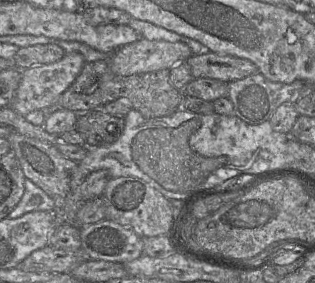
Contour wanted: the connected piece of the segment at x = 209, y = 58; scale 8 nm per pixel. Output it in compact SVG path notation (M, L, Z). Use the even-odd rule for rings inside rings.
M212 52L192 55L186 63L194 79L209 78L230 83L259 73L257 66L246 59Z

